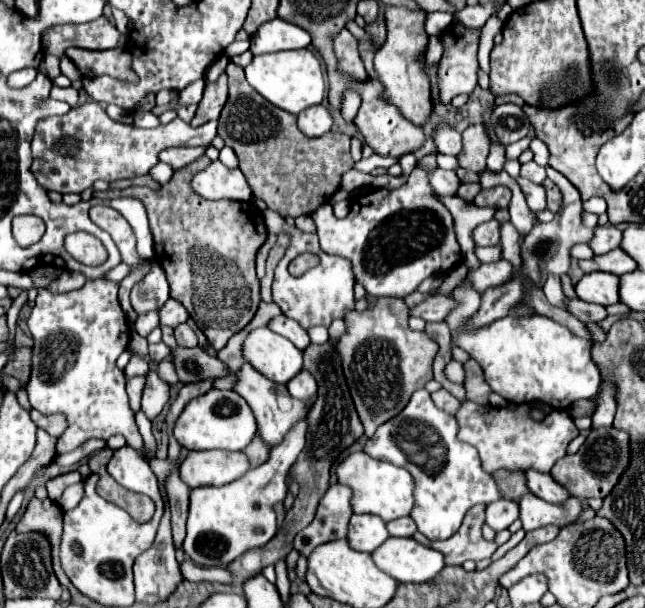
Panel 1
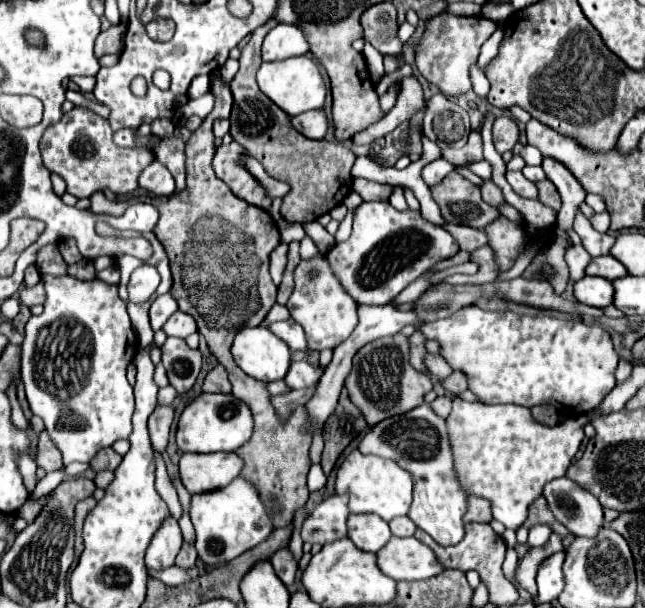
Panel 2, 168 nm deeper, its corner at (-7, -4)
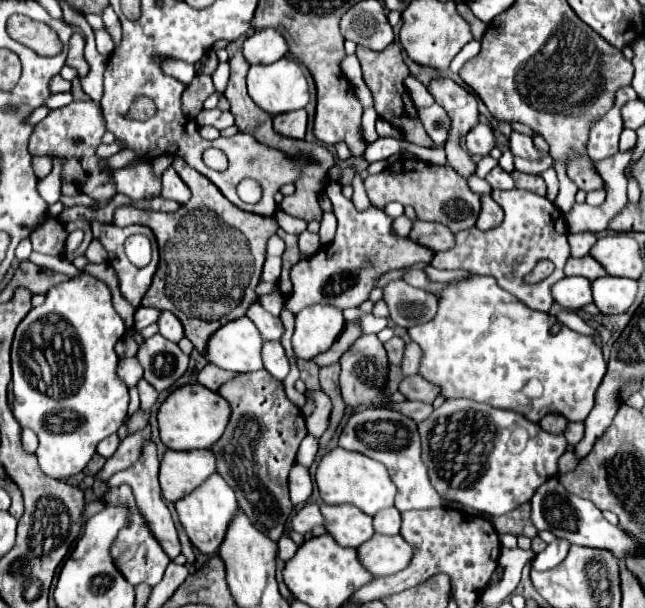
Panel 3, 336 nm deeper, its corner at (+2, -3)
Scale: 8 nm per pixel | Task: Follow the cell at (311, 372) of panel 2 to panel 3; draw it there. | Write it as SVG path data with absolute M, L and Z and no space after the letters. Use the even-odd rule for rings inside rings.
M266 341L264 343L262 361L264 361L266 371L278 381L284 381L286 375L290 373L290 361L284 353L284 347L278 341Z

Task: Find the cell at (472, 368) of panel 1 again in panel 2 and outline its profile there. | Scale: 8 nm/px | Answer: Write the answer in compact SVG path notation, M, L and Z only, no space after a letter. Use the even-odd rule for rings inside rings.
M453 372L451 376L447 376L447 378L441 382L441 386L443 386L447 392L451 392L451 394L459 394L459 392L467 390L467 378L465 378L463 372Z

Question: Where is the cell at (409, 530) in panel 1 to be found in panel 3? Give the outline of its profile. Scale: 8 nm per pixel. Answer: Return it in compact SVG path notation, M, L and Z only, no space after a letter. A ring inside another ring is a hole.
M396 507L378 511L378 515L374 515L374 529L376 529L376 533L382 533L382 535L398 535L400 523L402 523L400 519L402 517Z

